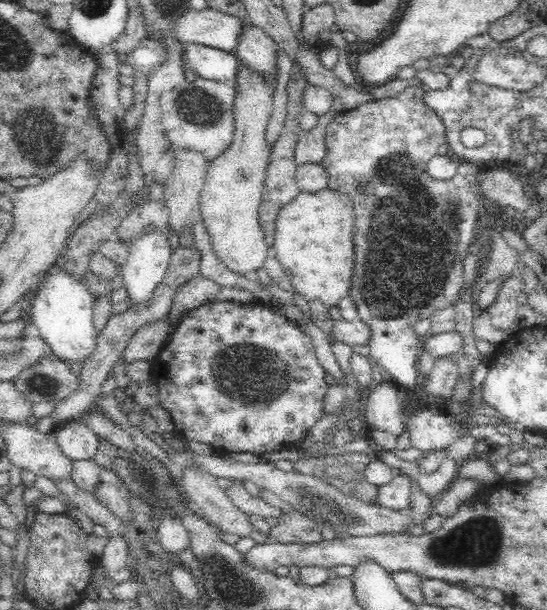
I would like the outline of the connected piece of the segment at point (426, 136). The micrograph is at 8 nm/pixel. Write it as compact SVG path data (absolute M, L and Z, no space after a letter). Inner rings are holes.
M415 85L405 88L395 97L381 98L372 101L371 103L363 104L355 109L347 111L340 111L334 116L334 120L328 124L326 128L326 147L327 154L324 160L321 162L328 172L328 188L348 195L352 199L352 206L354 206L354 218L356 218L356 224L352 228L352 243L354 243L354 256L352 256L352 279L351 288L349 289L349 295L354 299L356 303L356 310L358 316L370 331L368 338L369 354L378 367L384 369L394 382L398 384L414 389L419 384L418 373L416 373L416 360L422 350L422 339L416 334L413 326L422 319L430 319L434 310L440 310L450 305L455 305L455 300L459 290L463 286L463 266L462 260L464 260L465 254L468 252L468 246L472 240L474 240L474 232L478 228L478 224L481 223L481 217L483 217L482 199L480 188L478 187L478 174L483 169L480 163L473 163L470 161L463 161L458 159L456 174L452 178L446 178L446 180L438 180L432 178L427 171L427 162L436 155L446 155L450 153L449 145L445 136L444 123L436 112L432 111L426 106L426 103L422 100L422 96L425 92L425 88L417 87ZM368 232L370 236L374 234L374 244L358 244L358 242L364 242L368 238Z

